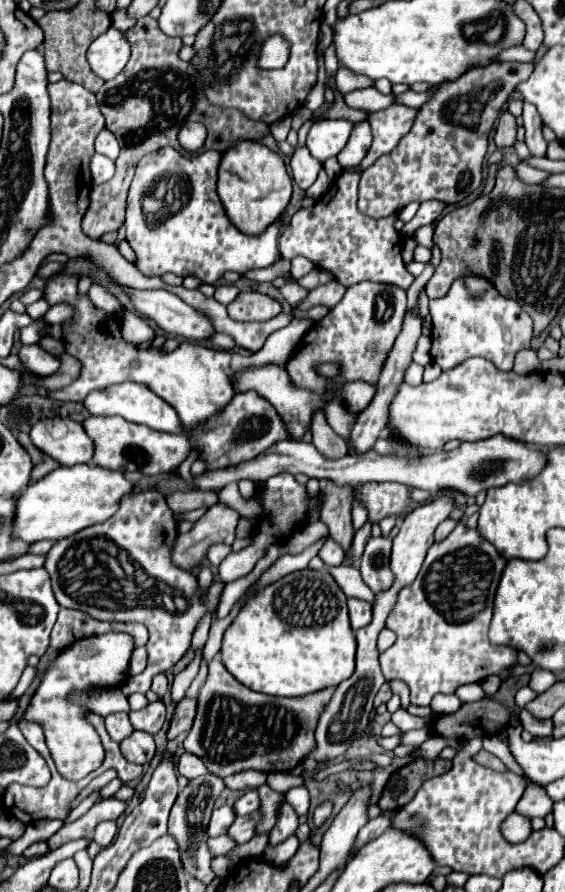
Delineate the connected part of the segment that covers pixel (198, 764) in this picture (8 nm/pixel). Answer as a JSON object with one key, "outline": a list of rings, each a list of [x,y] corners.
{"outline":[[[184,752],[184,754],[178,758],[178,772],[180,772],[182,776],[186,776],[188,780],[192,780],[192,778],[198,778],[198,776],[208,774],[210,770],[204,768],[204,762],[202,762],[196,754]]]}

